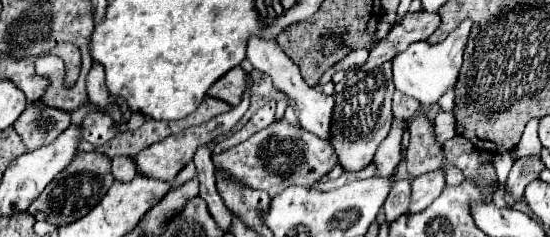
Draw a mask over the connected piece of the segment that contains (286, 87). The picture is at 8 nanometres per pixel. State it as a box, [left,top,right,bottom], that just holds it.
[247,35,335,139]

